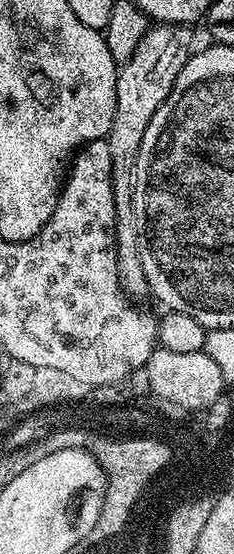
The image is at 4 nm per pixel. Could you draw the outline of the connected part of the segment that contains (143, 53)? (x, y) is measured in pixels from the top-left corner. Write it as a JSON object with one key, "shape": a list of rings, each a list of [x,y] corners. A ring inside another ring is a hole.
{"shape":[[[153,24],[130,61],[121,64],[115,81],[114,120],[108,134],[105,135],[107,148],[110,149],[112,184],[114,185],[115,203],[115,239],[116,260],[118,261],[119,285],[129,298],[149,294],[145,270],[142,269],[141,254],[138,253],[137,222],[134,221],[132,180],[135,178],[135,167],[138,149],[145,137],[146,126],[150,125],[154,113],[161,107],[162,101],[172,92],[178,73],[192,54],[192,29],[185,24]]]}

